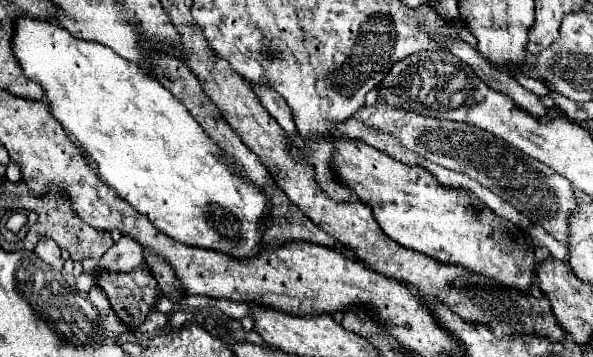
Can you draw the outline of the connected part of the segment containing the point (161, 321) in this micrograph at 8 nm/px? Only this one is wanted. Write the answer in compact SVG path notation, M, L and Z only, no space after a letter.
M153 309L153 311L147 315L145 325L139 327L139 331L149 333L149 331L157 331L157 329L161 329L161 327L165 327L165 325L167 325L167 315L161 313L161 311L157 311L157 309Z

